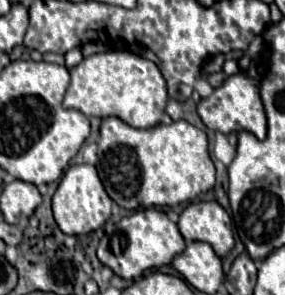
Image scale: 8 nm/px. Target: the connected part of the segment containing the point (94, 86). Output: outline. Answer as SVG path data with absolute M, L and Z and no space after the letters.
M107 51L107 53L95 53L91 57L85 57L77 67L71 69L71 83L67 87L63 107L77 109L87 117L119 117L131 127L147 129L162 120L168 99L165 79L153 61L125 51Z

